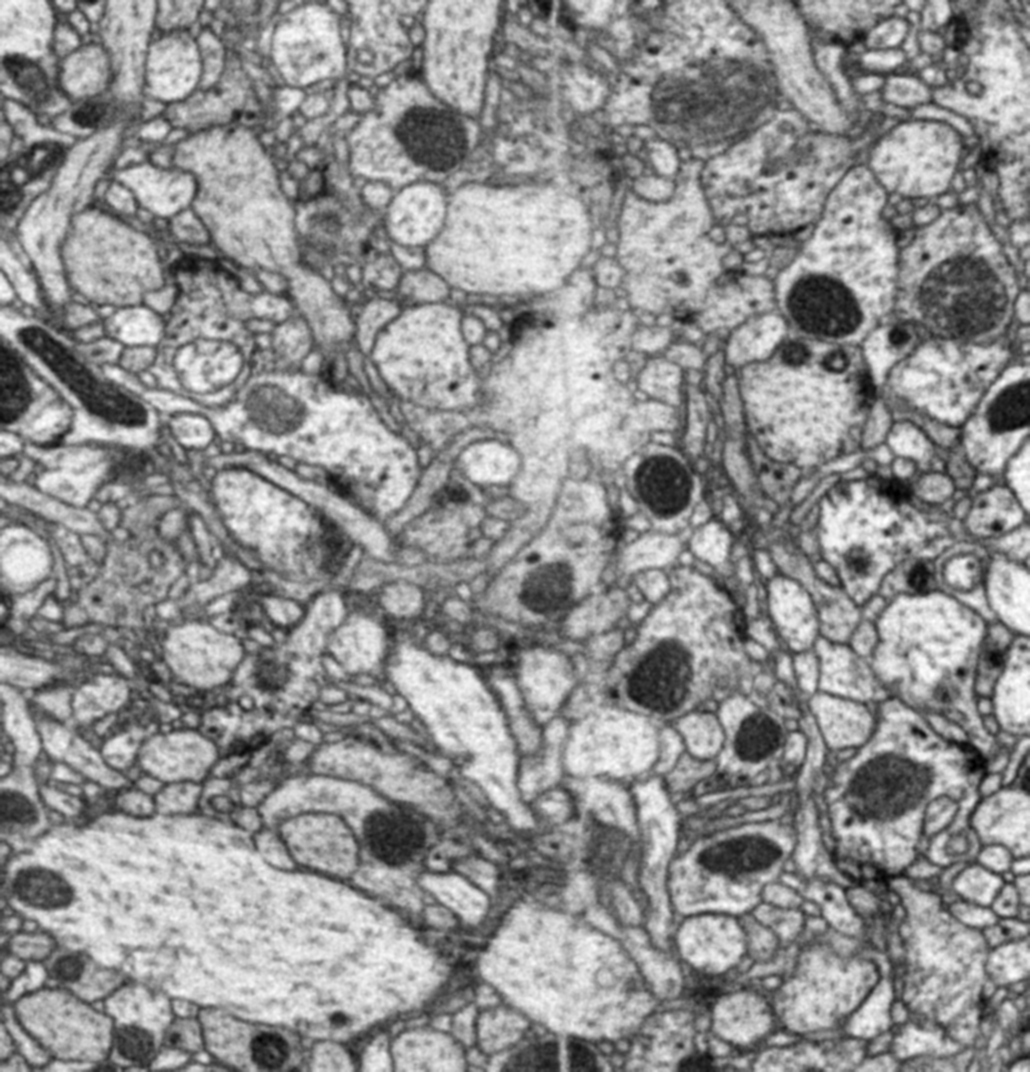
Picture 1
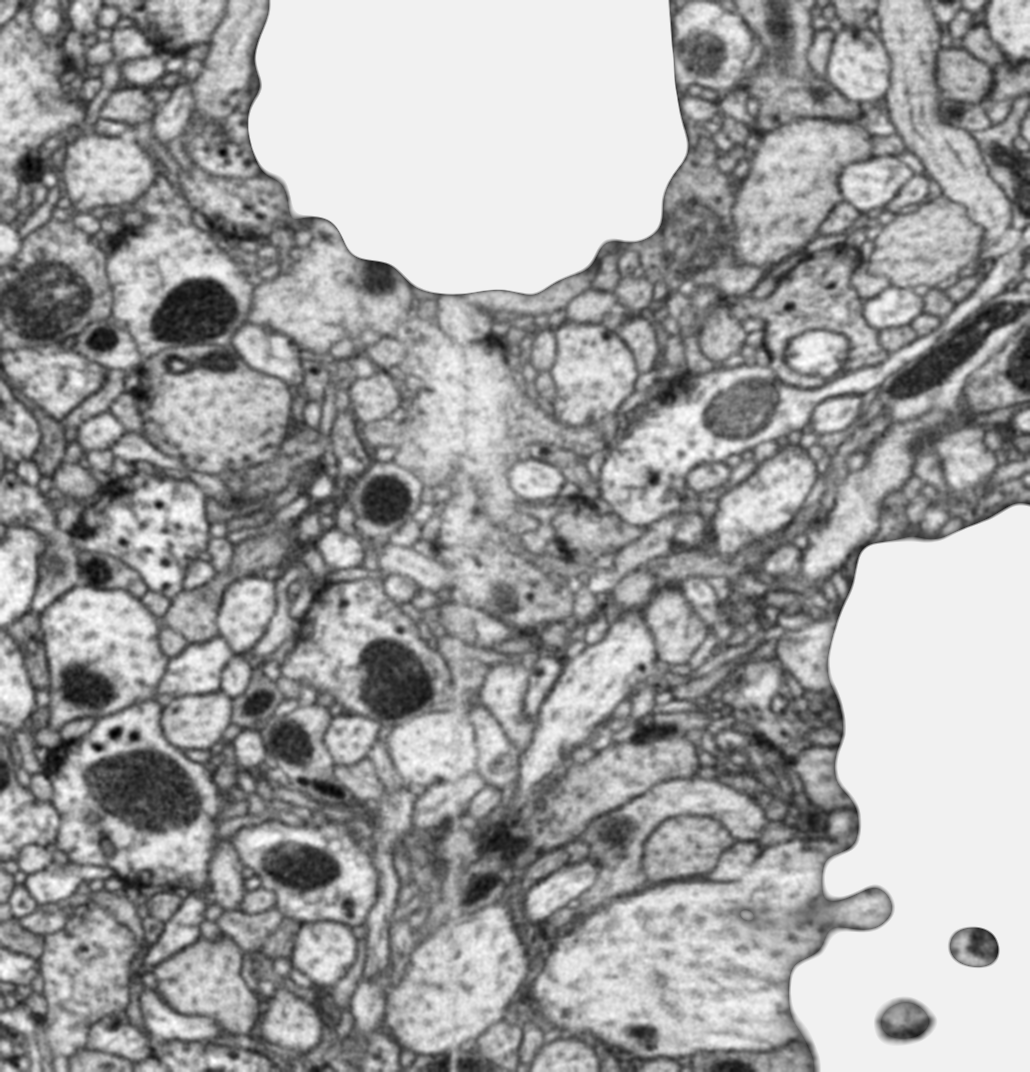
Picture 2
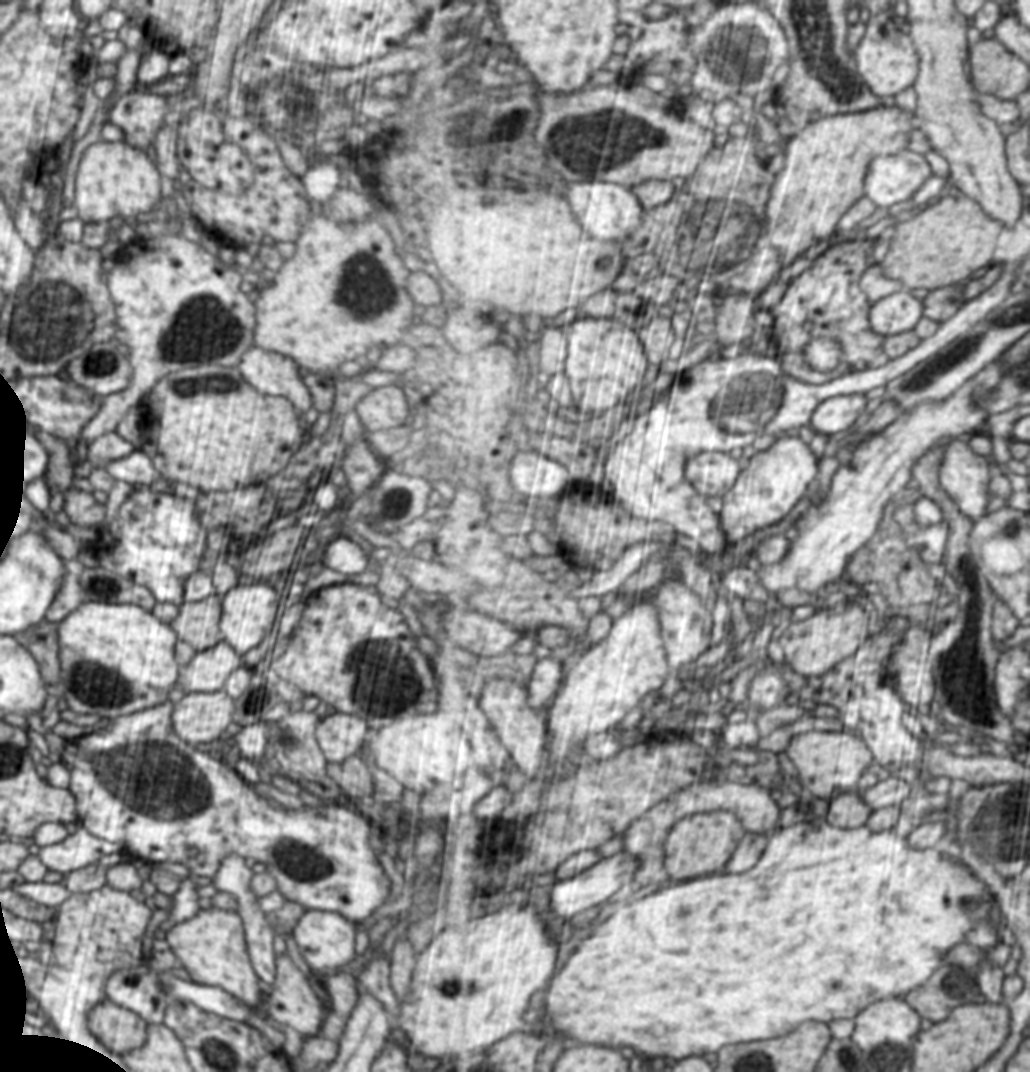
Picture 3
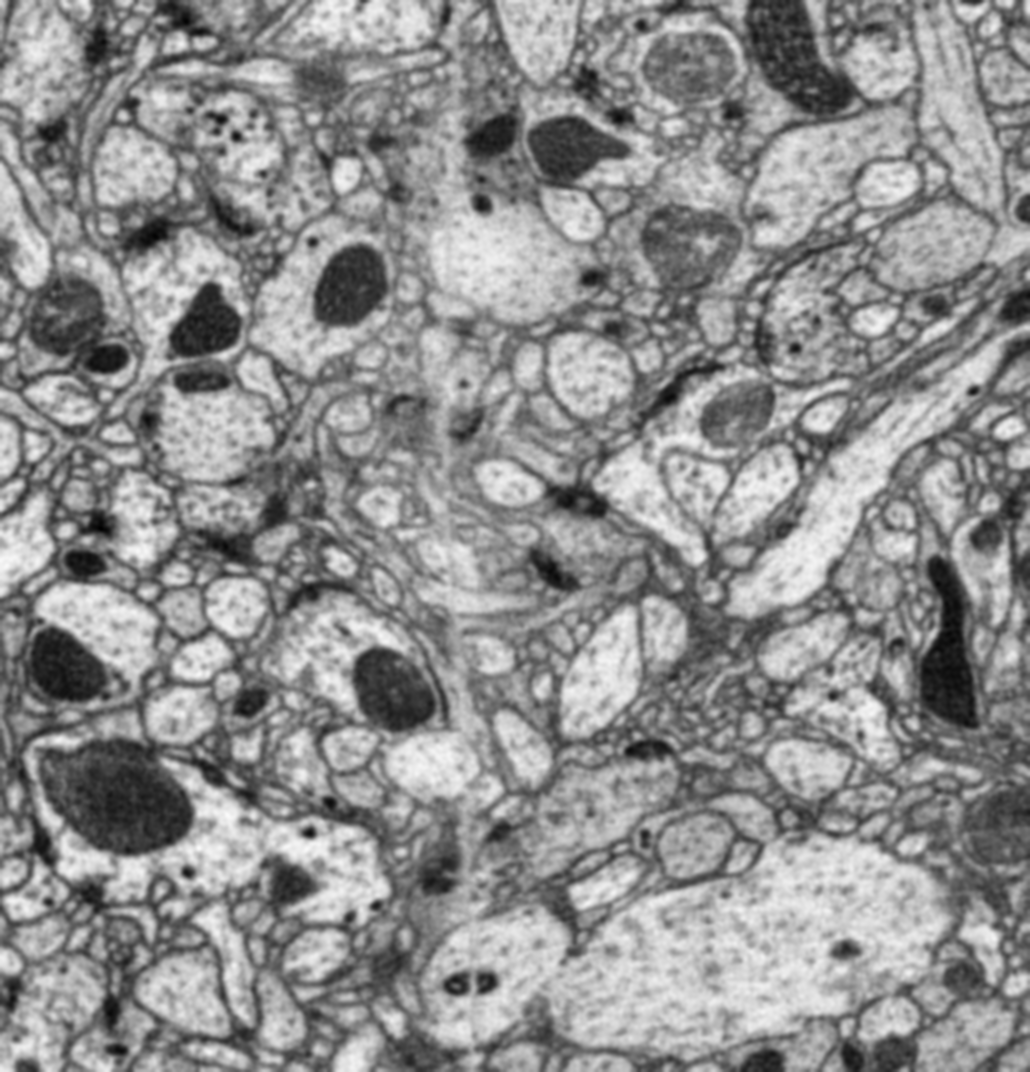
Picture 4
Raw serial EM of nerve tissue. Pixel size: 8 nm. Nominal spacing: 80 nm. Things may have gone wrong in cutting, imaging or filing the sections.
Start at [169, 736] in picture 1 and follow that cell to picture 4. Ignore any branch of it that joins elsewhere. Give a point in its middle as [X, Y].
[812, 771]

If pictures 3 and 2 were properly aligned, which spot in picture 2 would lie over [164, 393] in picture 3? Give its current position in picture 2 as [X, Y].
[159, 371]

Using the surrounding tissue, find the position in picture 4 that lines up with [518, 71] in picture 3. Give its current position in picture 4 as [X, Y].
[512, 73]

